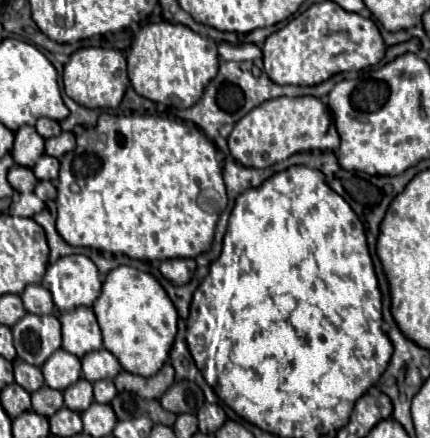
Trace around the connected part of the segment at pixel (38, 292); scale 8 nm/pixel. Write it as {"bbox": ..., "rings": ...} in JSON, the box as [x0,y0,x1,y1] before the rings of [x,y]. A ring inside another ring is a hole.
{"bbox":[20,284,54,314],"rings":[[[32,284],[28,286],[22,294],[20,294],[26,312],[30,314],[52,314],[54,312],[54,302],[50,292],[40,286],[40,284]]]}

